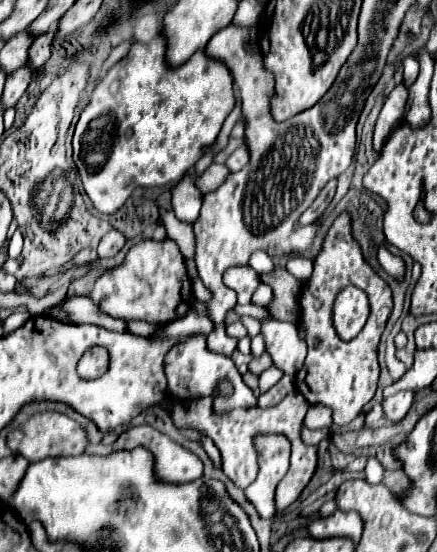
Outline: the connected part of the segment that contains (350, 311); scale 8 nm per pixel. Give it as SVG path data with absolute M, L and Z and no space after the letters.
M349 285L337 293L333 303L333 327L343 341L351 341L363 329L369 317L369 301L367 295Z

